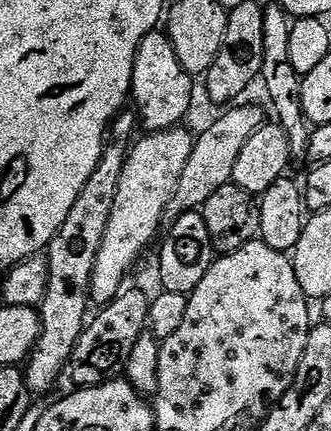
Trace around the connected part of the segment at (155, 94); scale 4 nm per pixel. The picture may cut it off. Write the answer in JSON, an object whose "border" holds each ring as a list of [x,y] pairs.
{"border":[[[161,30],[147,34],[147,38],[139,42],[139,50],[135,50],[131,89],[131,104],[134,104],[132,107],[140,127],[145,127],[146,133],[178,127],[187,114],[194,83],[194,77],[182,66],[179,58],[175,58],[175,46],[171,46],[168,35]]]}

